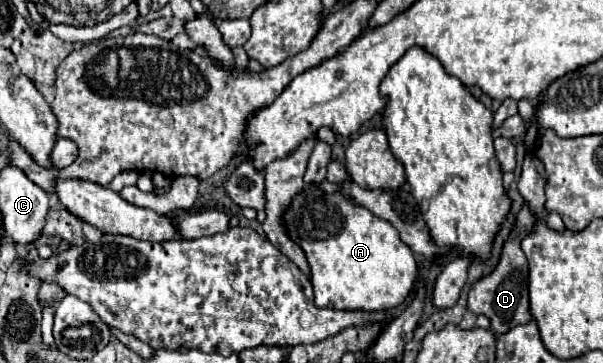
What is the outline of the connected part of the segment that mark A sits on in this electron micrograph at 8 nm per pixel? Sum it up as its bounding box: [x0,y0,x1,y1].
[283,184,417,310]

